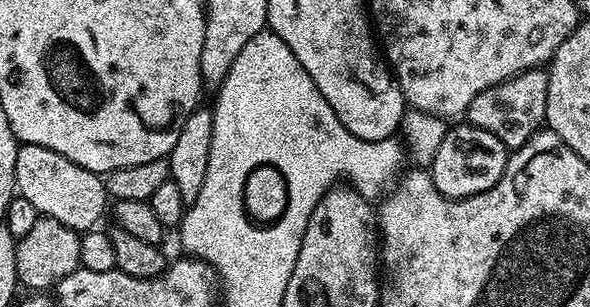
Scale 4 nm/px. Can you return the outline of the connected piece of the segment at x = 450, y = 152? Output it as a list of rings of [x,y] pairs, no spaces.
[[[465,122],[458,123],[455,128],[454,125],[447,127],[444,142],[440,142],[440,150],[436,150],[436,158],[428,164],[428,171],[436,190],[440,190],[440,194],[444,194],[449,200],[463,200],[472,194],[492,190],[492,186],[496,186],[496,182],[500,182],[504,174],[508,155],[504,142],[500,142],[500,138],[496,138],[494,134],[488,134],[488,130],[480,130],[480,126],[472,126]]]

